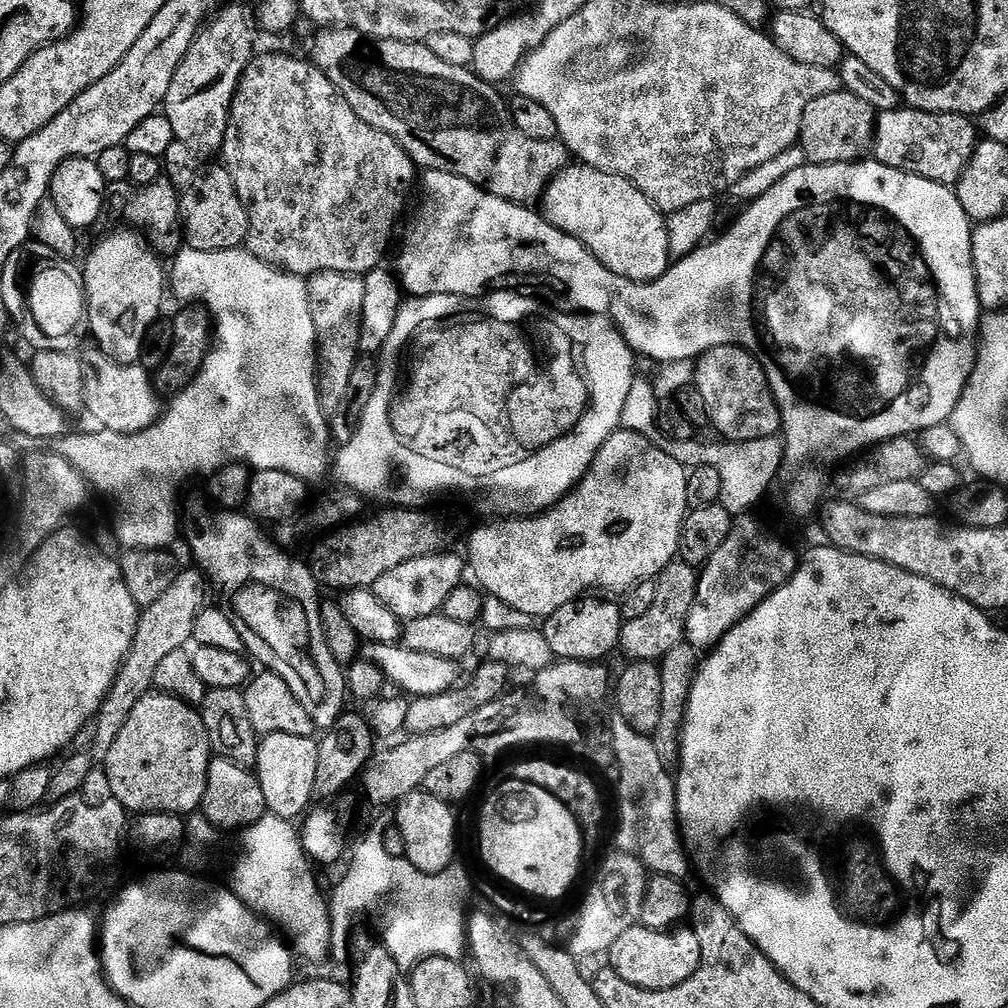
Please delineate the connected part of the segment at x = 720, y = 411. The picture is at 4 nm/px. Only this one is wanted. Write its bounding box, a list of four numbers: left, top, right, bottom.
[694,344,781,441]

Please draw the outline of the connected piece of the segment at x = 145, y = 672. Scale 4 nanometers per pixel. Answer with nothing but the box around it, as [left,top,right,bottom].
[94,571,206,742]

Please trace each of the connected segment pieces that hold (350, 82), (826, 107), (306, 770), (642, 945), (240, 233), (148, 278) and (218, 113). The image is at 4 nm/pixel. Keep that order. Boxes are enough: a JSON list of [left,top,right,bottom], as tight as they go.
[[312,27,570,204],[799,90,878,164],[254,734,318,822],[606,923,702,992],[179,166,248,252],[82,230,161,364],[162,8,254,162]]

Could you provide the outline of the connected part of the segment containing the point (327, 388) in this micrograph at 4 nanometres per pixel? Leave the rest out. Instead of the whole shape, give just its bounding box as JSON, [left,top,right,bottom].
[307,272,366,413]

